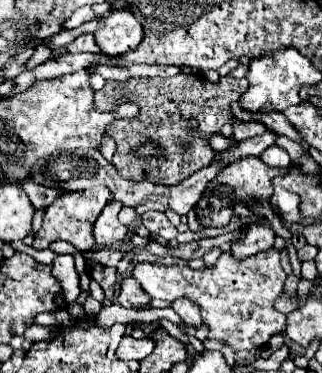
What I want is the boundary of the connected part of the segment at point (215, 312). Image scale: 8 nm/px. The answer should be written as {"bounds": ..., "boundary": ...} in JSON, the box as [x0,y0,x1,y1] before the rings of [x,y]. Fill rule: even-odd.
{"bounds":[134,249,286,349],"boundary":[[[268,249],[246,257],[242,261],[232,259],[230,253],[222,253],[214,269],[194,271],[186,265],[150,265],[138,263],[134,277],[152,299],[176,301],[180,297],[192,299],[202,309],[202,319],[208,325],[210,339],[226,341],[232,349],[260,349],[268,339],[284,331],[286,315],[272,307],[272,301],[282,295],[284,271],[280,267],[280,253]]]}

